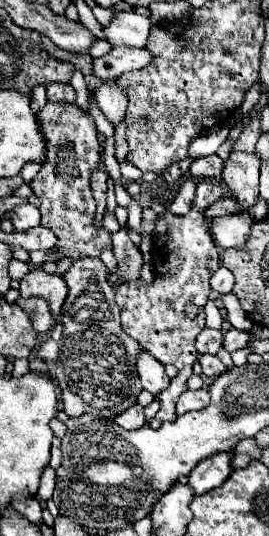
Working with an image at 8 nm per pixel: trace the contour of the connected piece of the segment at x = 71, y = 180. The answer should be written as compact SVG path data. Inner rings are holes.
M51 101L37 115L39 131L47 141L47 157L29 185L41 201L41 225L57 235L57 261L67 257L73 261L81 257L99 257L103 249L111 249L111 233L103 227L95 227L95 199L91 195L89 175L99 167L101 145L93 117L83 113L77 105Z

